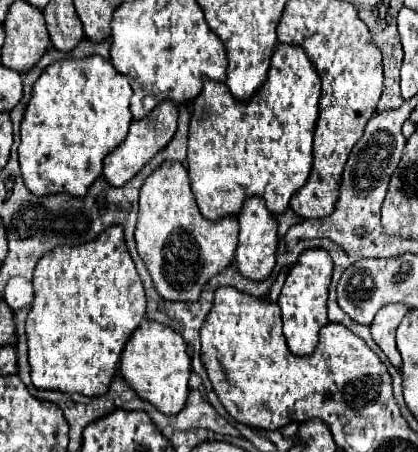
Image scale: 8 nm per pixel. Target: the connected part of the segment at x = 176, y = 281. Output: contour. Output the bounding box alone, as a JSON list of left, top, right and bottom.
[135,162,239,302]

